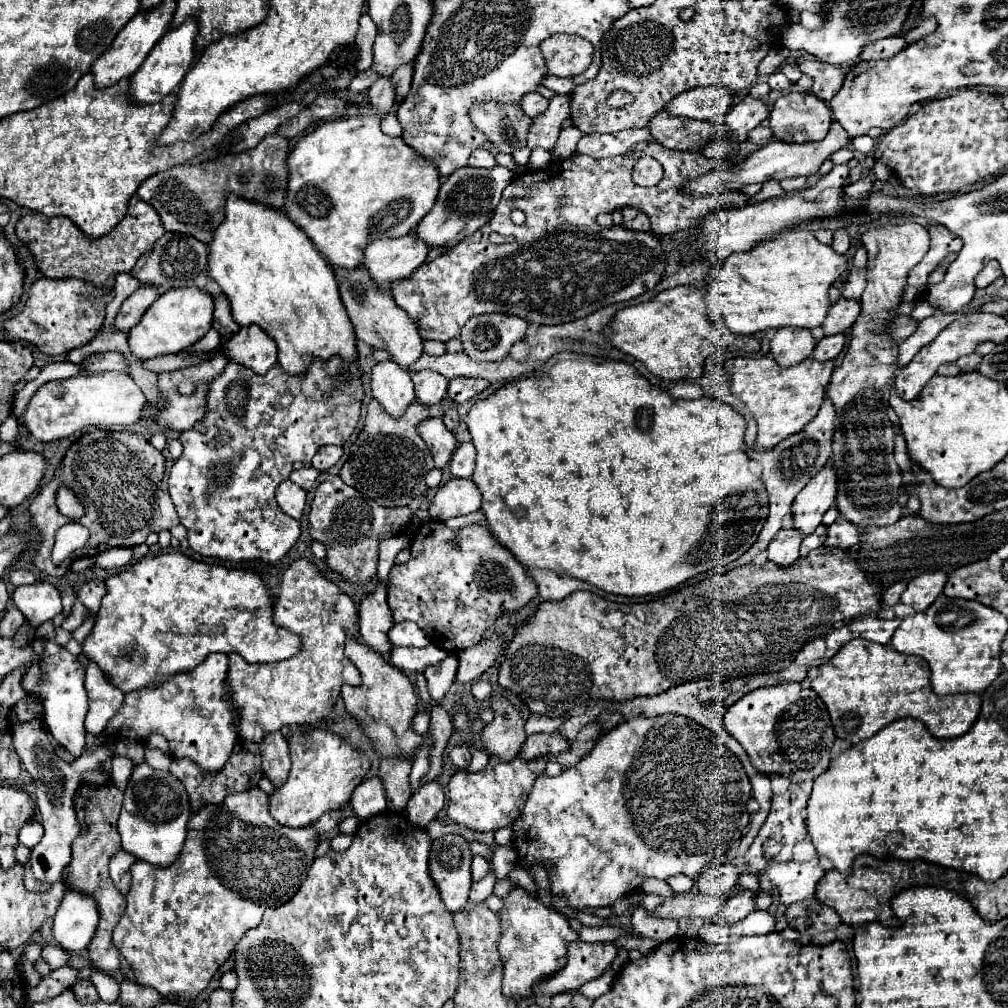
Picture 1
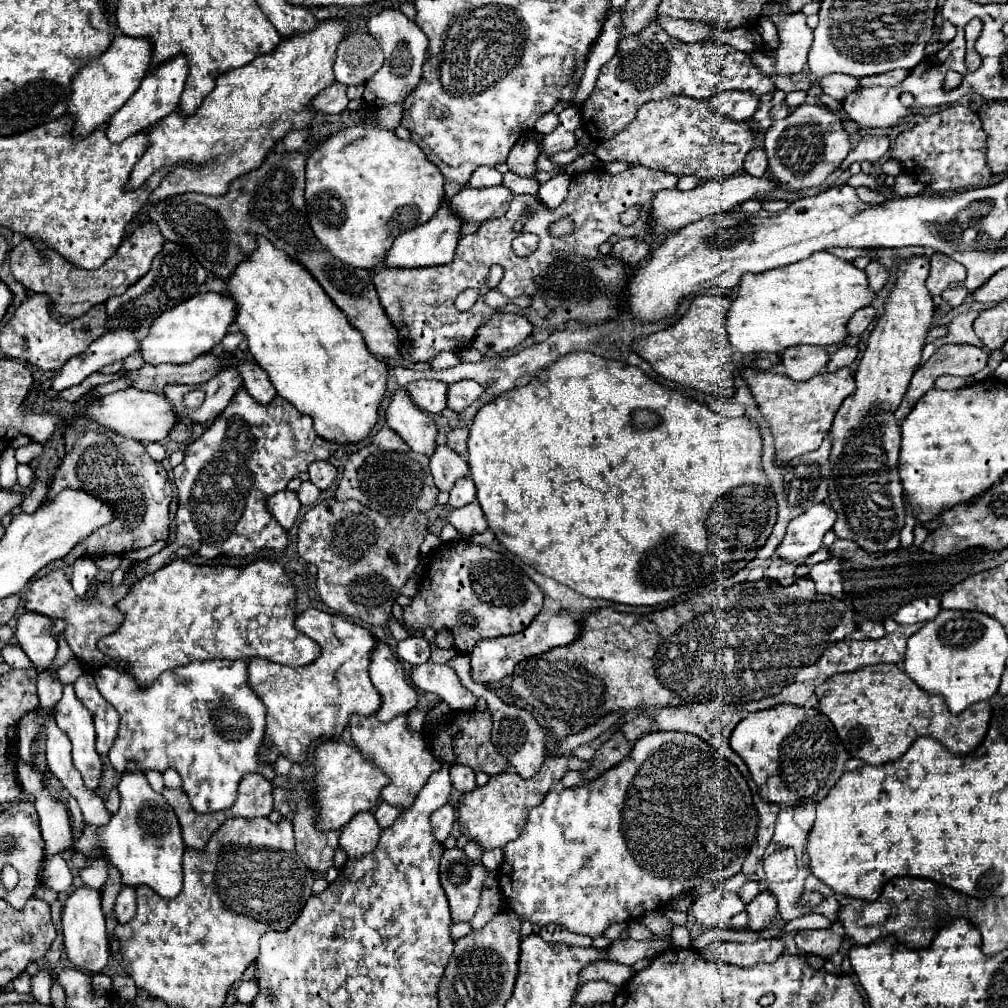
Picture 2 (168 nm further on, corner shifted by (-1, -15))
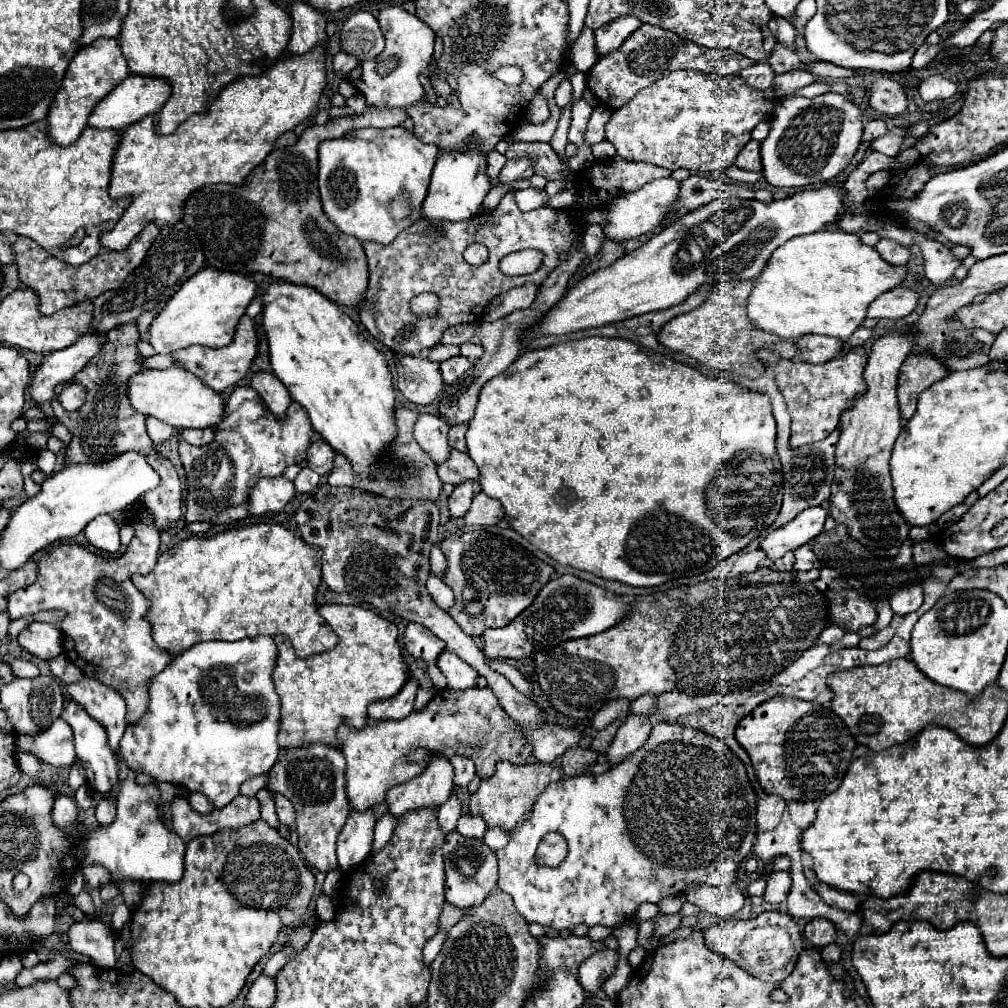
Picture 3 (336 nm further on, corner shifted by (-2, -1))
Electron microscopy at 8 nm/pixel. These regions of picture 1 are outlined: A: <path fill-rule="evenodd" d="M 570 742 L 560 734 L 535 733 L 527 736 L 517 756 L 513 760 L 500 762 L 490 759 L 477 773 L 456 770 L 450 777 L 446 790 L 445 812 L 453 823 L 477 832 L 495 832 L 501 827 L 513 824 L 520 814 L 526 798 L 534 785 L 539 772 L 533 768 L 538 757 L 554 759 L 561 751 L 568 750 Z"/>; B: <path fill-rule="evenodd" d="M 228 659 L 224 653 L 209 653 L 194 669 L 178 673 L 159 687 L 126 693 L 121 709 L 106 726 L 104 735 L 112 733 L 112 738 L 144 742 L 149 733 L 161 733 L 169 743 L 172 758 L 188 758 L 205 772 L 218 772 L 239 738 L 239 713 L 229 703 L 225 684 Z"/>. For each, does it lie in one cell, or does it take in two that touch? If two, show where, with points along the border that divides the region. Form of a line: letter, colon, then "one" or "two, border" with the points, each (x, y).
A: one
B: one

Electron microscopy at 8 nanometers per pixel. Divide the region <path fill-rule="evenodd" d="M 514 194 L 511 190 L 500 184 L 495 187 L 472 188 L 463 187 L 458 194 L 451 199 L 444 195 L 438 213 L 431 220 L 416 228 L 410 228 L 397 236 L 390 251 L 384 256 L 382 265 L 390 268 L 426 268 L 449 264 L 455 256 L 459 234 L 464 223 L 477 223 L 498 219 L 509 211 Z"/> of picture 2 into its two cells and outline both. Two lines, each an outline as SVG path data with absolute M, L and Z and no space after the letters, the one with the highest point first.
M503 184L487 188L466 186L450 199L450 207L462 223L481 225L505 215L513 198L514 194Z
M444 195L438 213L431 217L431 220L416 228L410 228L397 236L390 251L384 256L382 265L390 268L426 268L449 264L455 256L458 245L461 227L464 225L460 221L460 216L456 215L450 207L449 196Z

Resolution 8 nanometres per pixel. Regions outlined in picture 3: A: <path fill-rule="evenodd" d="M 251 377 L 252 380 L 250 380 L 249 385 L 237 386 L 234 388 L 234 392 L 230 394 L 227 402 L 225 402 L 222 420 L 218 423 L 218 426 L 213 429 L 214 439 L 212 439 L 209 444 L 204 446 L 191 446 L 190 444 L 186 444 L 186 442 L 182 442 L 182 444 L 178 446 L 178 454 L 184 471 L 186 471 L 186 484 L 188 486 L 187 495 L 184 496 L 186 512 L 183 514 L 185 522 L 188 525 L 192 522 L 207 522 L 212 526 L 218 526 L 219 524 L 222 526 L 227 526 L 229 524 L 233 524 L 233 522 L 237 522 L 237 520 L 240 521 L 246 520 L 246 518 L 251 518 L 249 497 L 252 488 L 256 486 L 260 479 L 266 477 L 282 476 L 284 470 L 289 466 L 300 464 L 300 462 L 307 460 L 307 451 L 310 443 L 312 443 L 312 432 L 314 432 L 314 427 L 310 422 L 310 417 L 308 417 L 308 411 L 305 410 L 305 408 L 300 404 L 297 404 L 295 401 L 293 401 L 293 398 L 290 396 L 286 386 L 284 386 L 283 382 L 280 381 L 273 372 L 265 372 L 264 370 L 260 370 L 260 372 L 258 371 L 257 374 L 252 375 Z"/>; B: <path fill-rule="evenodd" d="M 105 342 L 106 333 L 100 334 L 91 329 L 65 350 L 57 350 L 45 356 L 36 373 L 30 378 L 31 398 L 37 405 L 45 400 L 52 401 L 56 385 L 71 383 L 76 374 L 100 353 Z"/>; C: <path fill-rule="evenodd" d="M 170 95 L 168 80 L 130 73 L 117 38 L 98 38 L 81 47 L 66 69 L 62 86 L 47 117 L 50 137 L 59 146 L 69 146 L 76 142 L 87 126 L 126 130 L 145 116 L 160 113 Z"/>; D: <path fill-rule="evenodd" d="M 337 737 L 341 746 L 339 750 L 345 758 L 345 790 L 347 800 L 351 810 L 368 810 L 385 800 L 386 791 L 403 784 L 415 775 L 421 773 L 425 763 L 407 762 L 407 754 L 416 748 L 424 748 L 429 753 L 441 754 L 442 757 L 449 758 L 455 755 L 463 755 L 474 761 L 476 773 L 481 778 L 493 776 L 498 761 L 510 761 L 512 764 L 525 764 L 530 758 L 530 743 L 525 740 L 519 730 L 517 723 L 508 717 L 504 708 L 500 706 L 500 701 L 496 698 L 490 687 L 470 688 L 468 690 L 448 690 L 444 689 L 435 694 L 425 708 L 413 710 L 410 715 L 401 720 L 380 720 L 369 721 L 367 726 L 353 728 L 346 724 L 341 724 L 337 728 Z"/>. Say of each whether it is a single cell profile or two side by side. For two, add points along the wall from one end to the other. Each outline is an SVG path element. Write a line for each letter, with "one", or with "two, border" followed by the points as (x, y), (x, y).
A: two, border (248, 385), (279, 418), (293, 401)
B: one
C: two, border (131, 74), (95, 106), (89, 114), (87, 125)
D: one

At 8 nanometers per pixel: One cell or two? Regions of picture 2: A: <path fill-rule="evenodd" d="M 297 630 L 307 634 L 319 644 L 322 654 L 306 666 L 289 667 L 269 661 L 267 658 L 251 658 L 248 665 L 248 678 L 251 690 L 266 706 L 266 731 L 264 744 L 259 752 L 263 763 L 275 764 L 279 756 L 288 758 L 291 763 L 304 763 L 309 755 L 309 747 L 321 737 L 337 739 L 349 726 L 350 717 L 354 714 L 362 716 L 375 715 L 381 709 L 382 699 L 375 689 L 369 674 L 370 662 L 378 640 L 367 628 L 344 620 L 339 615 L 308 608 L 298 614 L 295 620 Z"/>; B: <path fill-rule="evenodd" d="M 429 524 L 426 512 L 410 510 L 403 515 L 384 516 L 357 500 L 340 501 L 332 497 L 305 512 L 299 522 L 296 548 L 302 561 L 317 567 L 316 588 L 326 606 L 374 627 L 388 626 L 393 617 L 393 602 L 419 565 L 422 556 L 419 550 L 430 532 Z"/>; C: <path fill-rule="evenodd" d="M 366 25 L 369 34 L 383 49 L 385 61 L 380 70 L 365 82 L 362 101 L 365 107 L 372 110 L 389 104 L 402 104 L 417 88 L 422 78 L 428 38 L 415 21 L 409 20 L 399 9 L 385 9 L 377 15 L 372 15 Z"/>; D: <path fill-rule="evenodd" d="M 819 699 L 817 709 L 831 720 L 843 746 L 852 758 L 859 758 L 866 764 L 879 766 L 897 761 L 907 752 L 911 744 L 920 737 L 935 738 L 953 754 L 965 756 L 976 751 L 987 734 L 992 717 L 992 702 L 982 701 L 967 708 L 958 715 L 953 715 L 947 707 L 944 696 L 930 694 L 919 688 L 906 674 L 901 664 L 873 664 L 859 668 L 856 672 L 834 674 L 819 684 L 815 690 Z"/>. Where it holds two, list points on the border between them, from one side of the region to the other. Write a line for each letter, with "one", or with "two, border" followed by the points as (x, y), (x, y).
A: one
B: one
C: one
D: one

